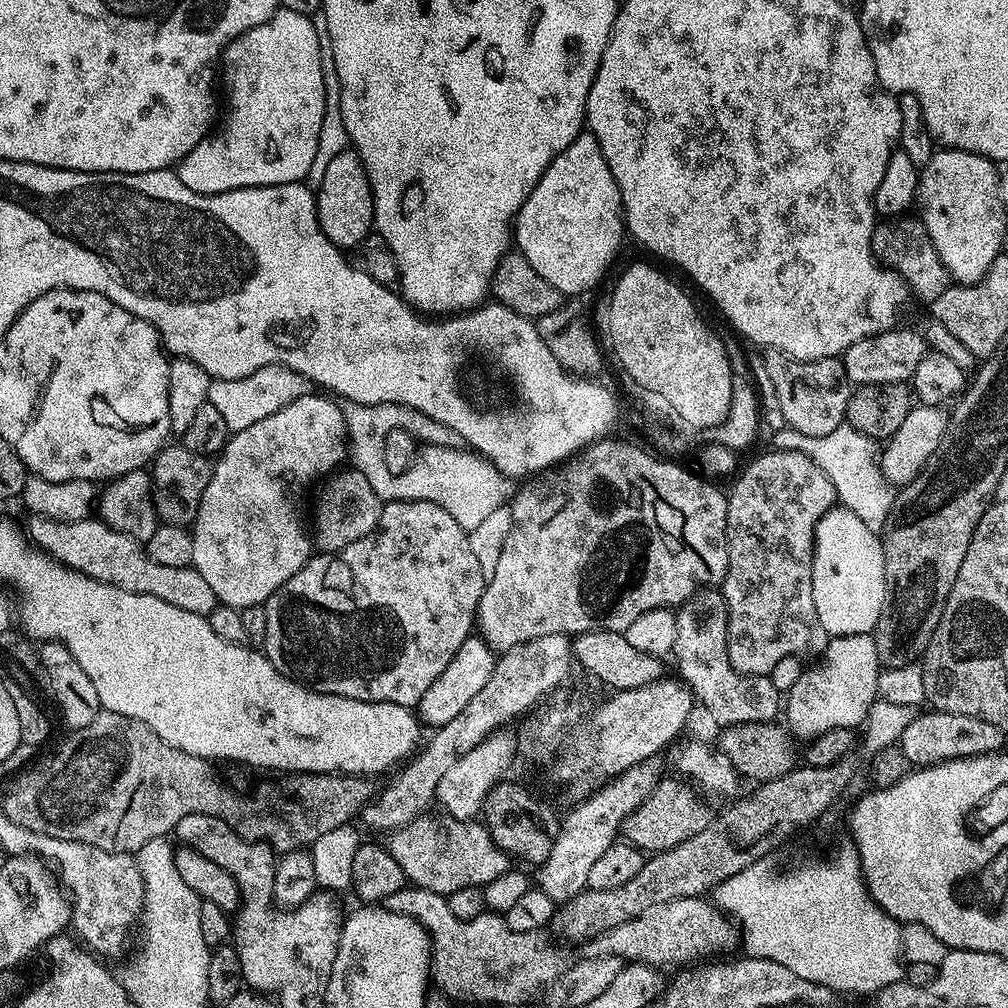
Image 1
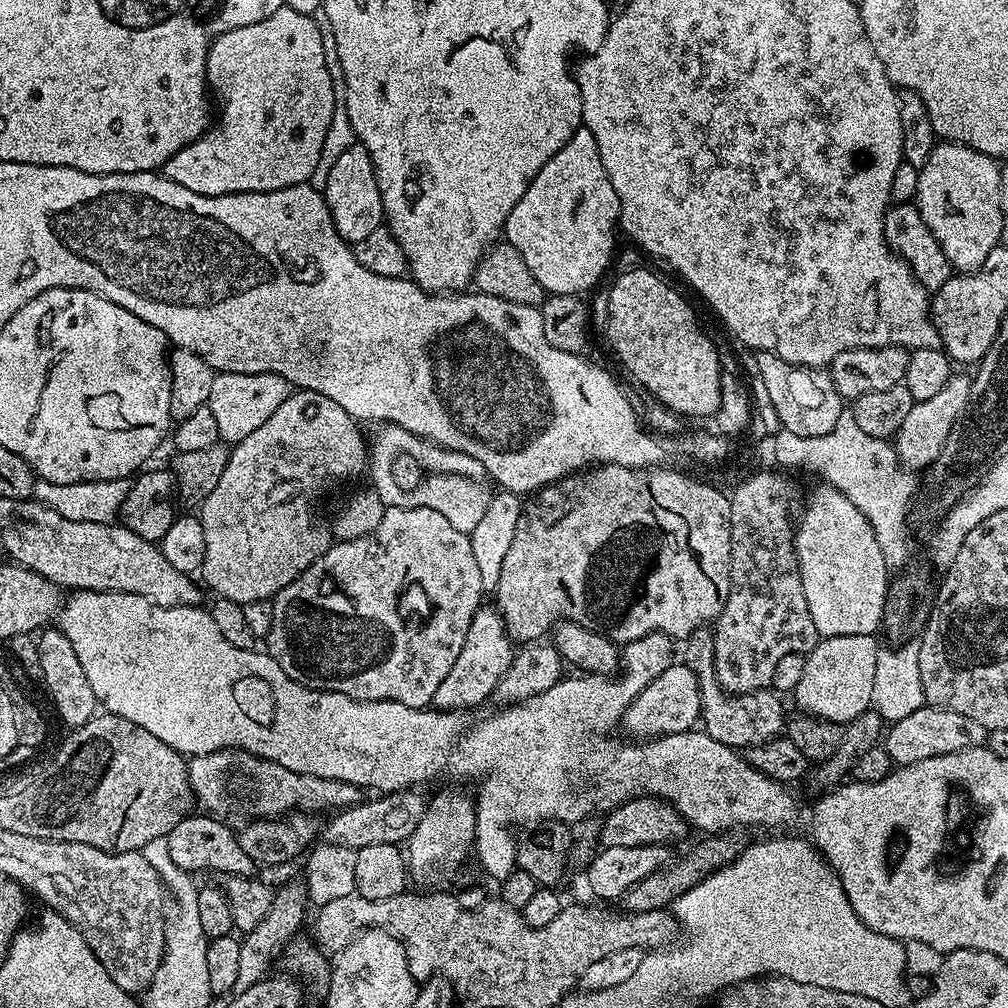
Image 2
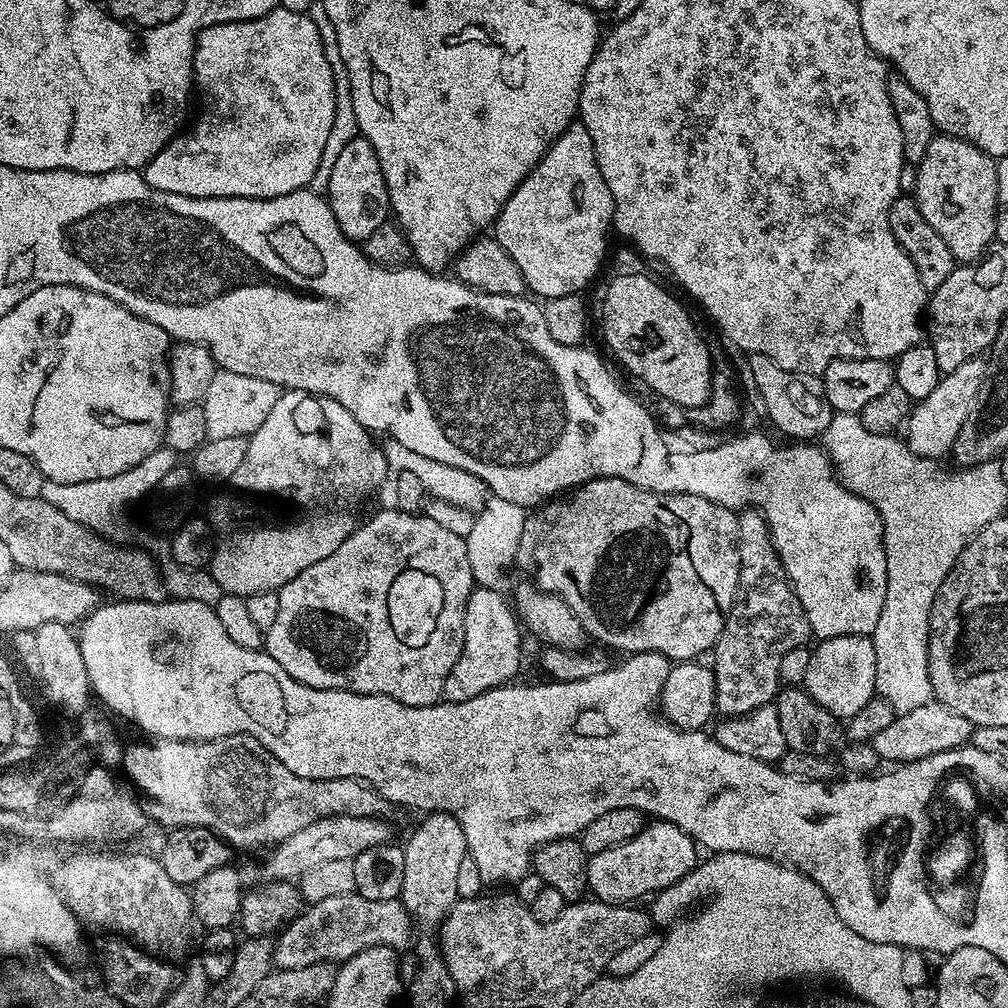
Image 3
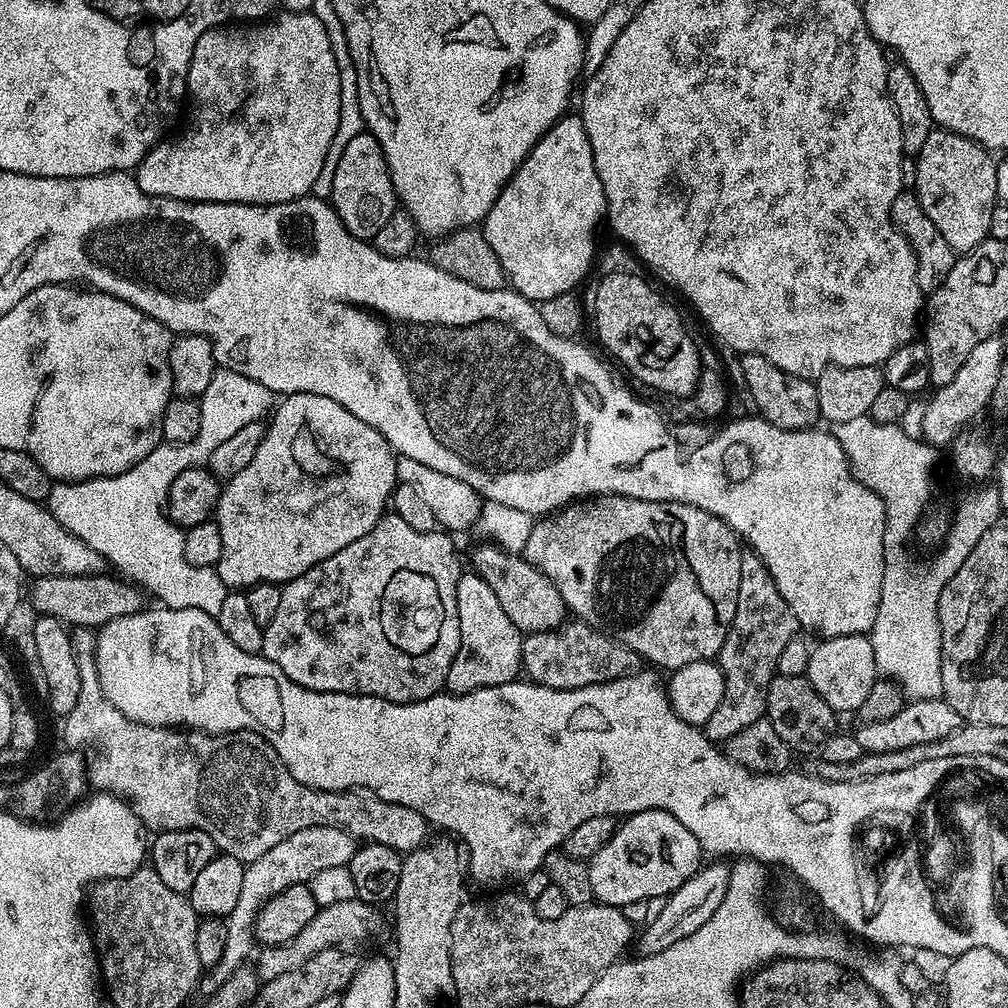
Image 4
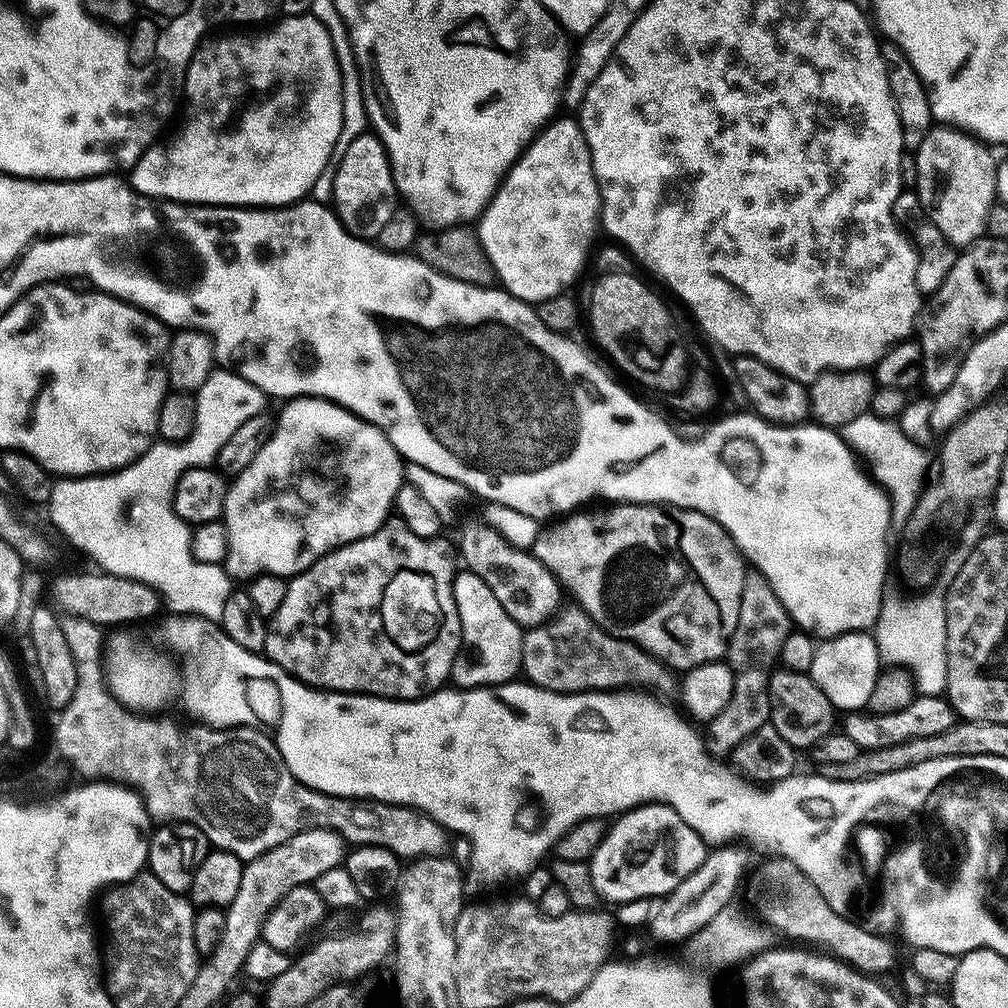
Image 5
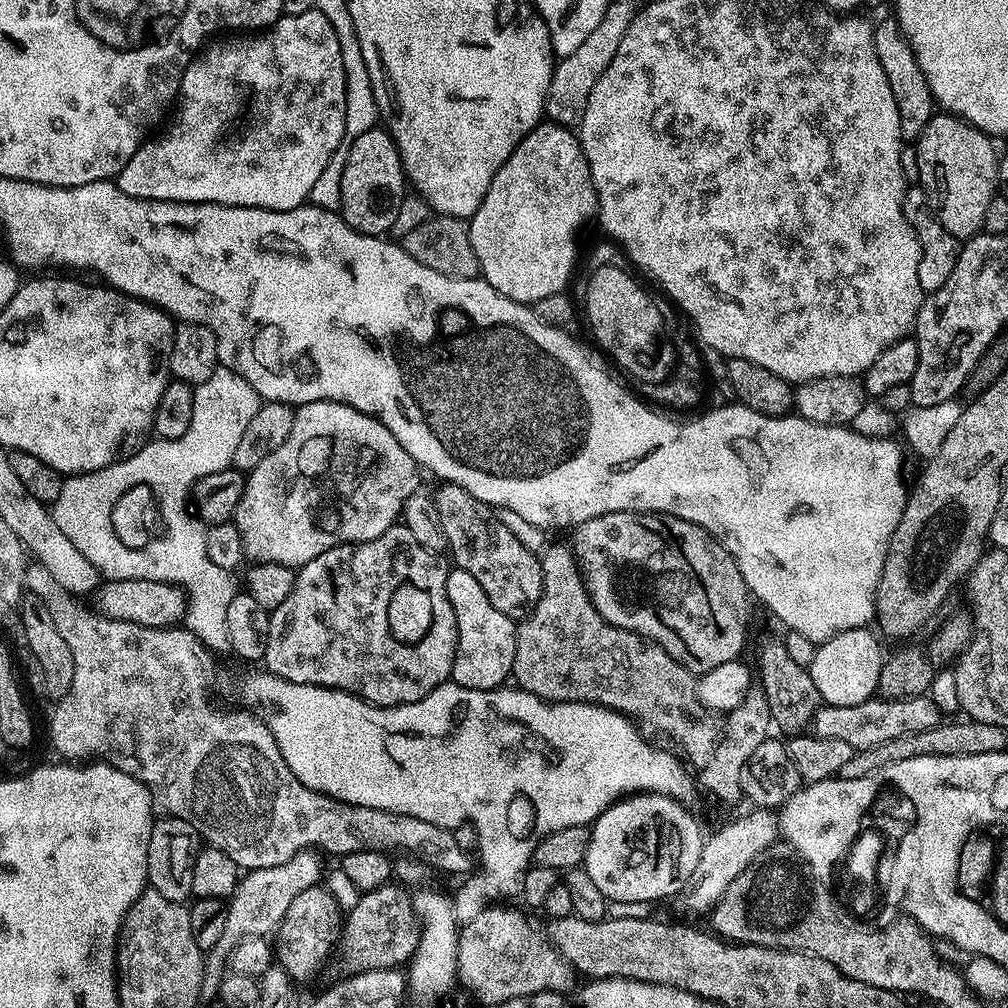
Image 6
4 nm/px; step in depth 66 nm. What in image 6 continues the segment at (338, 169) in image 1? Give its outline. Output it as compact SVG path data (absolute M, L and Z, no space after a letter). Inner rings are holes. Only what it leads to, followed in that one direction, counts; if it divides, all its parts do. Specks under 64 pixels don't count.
M377 126L358 134L352 140L350 154L346 158L346 170L342 170L342 194L339 213L354 230L367 236L383 237L398 218L398 206L406 195L406 177L400 161L400 151L387 128Z

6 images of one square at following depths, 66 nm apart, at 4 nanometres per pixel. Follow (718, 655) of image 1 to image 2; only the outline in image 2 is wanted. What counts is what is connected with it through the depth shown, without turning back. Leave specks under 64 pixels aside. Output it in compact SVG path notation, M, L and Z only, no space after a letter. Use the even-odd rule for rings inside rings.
M701 630L687 641L688 657L686 663L700 683L700 710L702 728L710 738L722 742L737 750L753 748L755 744L764 744L775 740L785 731L786 715L784 704L779 695L772 690L759 692L741 692L733 694L721 686L716 677L716 658L712 649L713 637Z

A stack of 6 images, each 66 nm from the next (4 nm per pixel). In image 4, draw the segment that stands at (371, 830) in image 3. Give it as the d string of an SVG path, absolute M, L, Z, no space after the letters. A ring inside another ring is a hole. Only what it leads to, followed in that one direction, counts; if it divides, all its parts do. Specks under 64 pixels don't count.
M310 826L306 830L298 830L298 834L290 834L278 846L266 850L262 858L251 861L242 874L242 890L239 891L238 902L234 910L226 917L228 933L226 934L226 951L222 954L222 962L214 966L207 974L201 975L198 985L199 991L211 994L219 990L227 979L239 967L246 964L247 956L253 955L254 947L253 928L263 907L268 900L281 894L287 887L295 884L307 884L318 870L327 870L329 866L347 866L350 858L354 858L358 841L346 830L334 826Z

